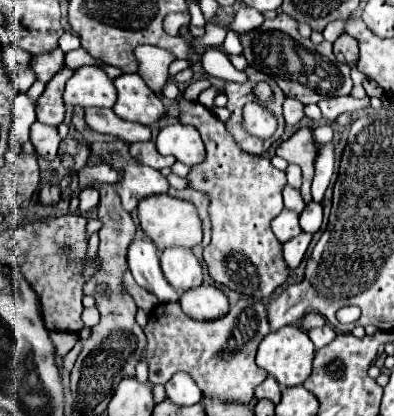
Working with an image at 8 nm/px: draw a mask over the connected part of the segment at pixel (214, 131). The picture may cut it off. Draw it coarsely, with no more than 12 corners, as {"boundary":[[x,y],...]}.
{"boundary":[[181,99],[207,147],[189,187],[211,197],[209,275],[271,297],[289,277],[271,221],[285,171]]}

